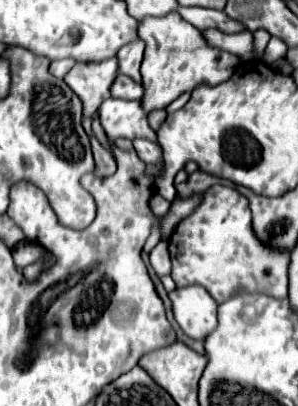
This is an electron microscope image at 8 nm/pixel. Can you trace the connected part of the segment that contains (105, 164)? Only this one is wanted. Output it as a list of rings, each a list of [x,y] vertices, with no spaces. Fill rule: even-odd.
[[[90,137],[92,141],[92,151],[94,151],[94,161],[96,161],[96,169],[94,175],[98,177],[108,177],[116,171],[116,159],[112,157],[112,153],[108,149],[104,149],[100,145],[100,141],[96,137]]]

